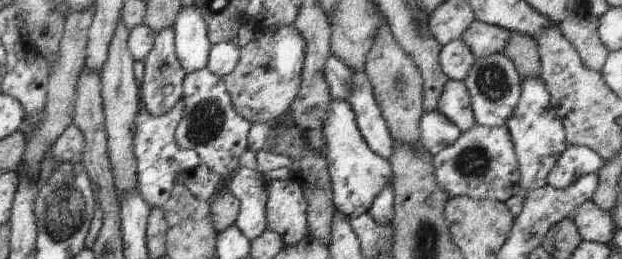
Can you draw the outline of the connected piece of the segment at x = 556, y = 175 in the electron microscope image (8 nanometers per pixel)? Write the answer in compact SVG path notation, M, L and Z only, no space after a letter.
M567 145L554 167L548 171L547 184L555 189L566 189L576 177L595 173L604 165L594 151L582 145Z

